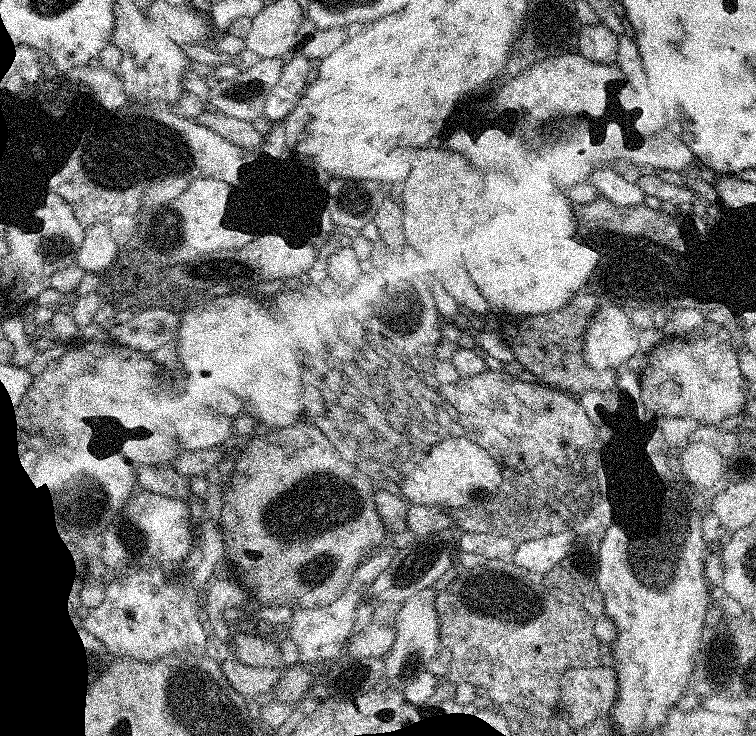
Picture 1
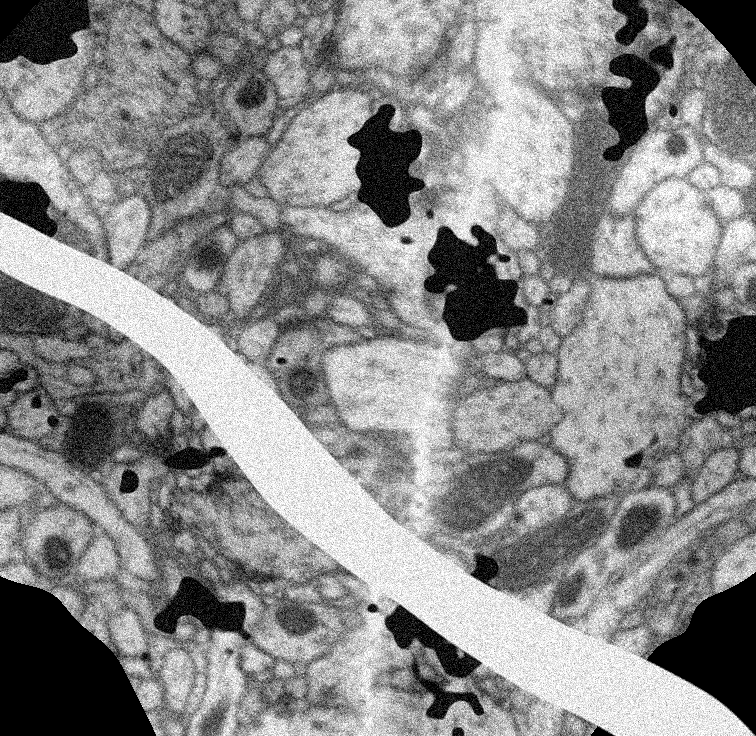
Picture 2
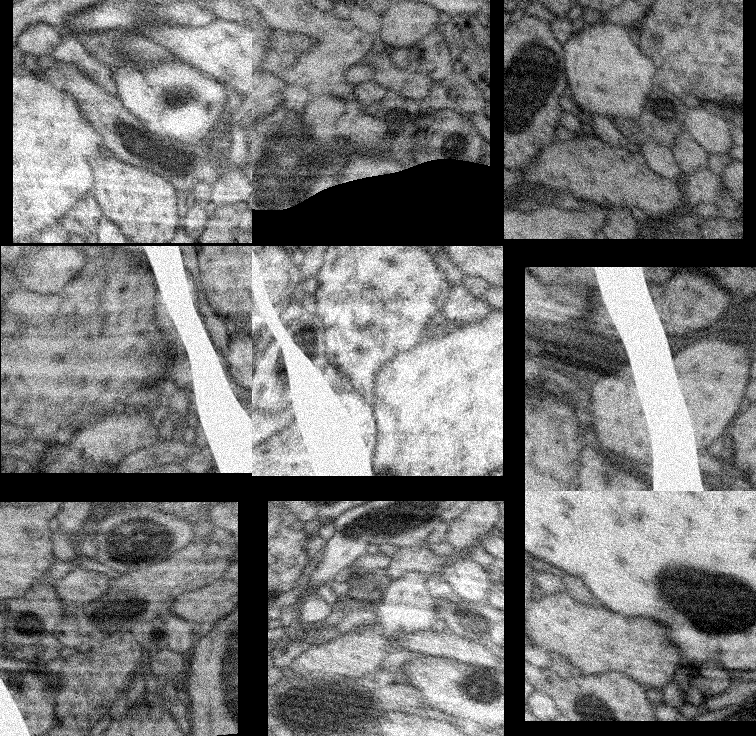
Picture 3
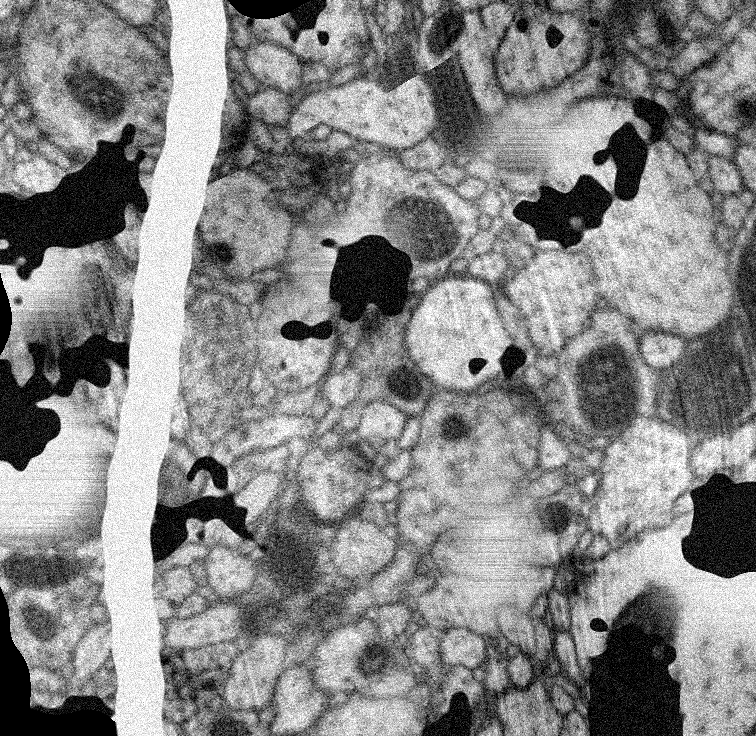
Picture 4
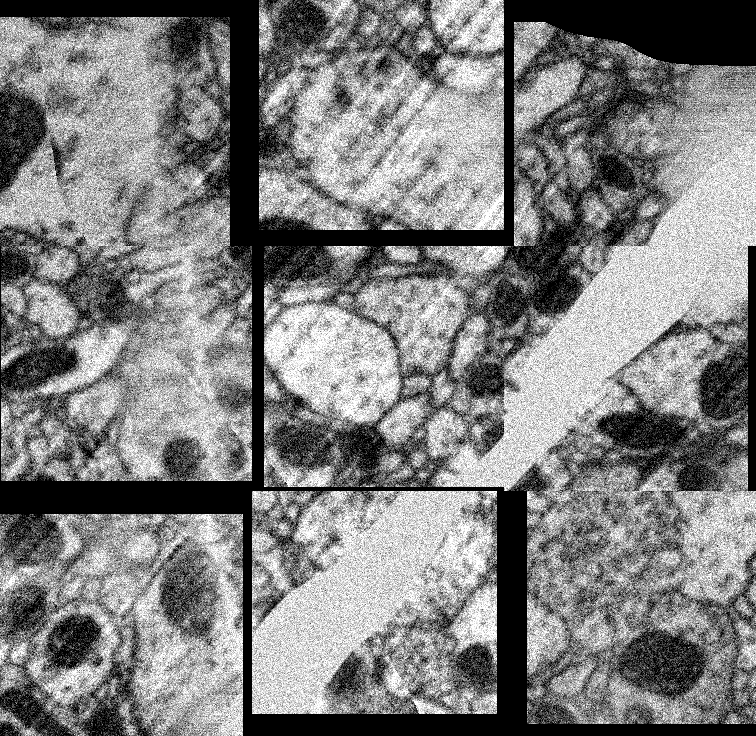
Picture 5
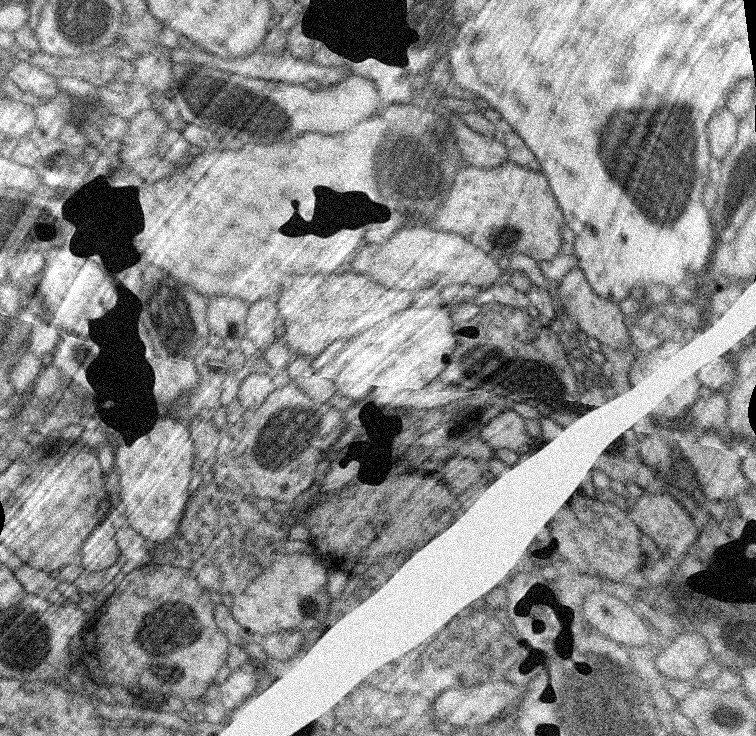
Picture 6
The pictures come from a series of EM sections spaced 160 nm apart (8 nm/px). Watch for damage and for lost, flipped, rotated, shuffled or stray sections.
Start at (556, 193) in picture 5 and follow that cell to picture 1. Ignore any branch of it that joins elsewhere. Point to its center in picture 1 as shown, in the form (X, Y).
(294, 74)

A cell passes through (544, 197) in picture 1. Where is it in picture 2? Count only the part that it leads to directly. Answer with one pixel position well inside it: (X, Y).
(388, 387)

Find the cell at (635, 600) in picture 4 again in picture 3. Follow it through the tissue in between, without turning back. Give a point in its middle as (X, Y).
(713, 555)

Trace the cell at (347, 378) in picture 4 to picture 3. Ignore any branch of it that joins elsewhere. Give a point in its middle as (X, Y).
(690, 152)

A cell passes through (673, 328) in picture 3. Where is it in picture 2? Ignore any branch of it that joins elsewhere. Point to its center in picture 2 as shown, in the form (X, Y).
(613, 249)

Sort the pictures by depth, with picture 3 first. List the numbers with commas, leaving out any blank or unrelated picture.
3, 2, 4, 6, 1, 5

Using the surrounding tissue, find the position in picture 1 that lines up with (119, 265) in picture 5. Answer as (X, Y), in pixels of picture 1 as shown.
(705, 203)

